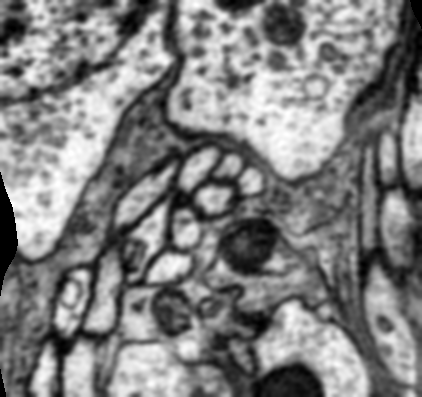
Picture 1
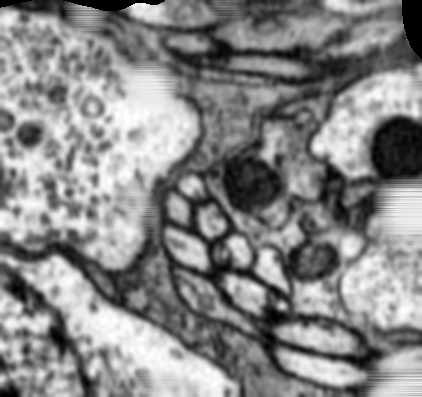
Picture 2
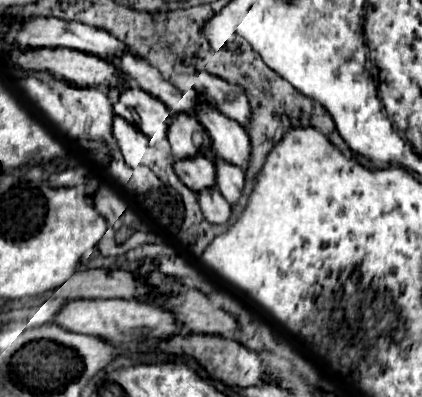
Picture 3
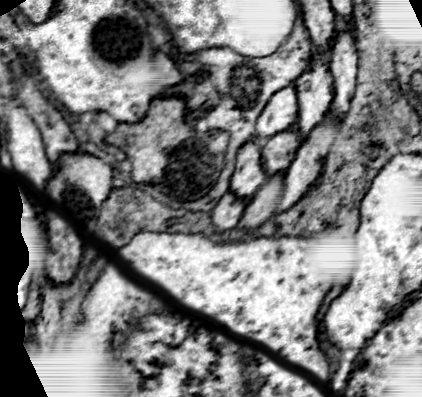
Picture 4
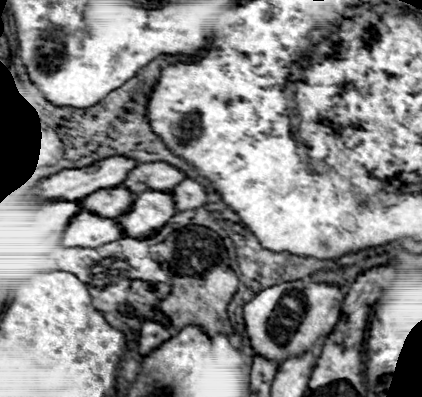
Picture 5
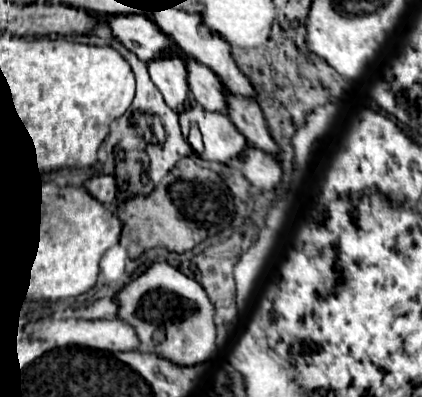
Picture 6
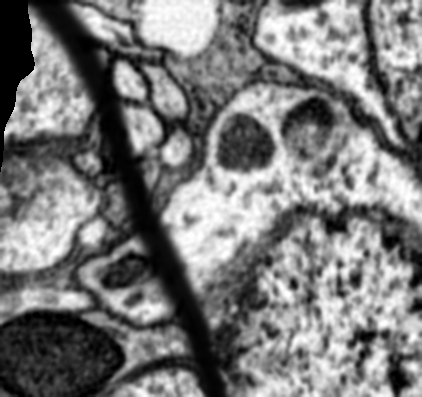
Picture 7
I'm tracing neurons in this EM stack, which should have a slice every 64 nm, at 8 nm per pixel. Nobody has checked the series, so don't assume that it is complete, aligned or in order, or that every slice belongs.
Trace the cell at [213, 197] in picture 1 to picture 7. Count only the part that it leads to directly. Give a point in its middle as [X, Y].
[144, 130]

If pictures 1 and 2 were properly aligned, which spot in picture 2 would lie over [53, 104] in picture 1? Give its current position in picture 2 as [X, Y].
[94, 369]

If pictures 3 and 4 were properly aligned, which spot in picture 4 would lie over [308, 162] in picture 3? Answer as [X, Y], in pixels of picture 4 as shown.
[291, 290]

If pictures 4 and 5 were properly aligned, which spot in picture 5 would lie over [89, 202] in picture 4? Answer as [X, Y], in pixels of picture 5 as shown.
[285, 300]

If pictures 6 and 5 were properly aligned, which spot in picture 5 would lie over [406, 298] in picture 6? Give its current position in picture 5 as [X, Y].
[380, 70]

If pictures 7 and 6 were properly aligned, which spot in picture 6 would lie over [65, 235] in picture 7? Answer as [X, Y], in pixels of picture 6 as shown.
[88, 262]

